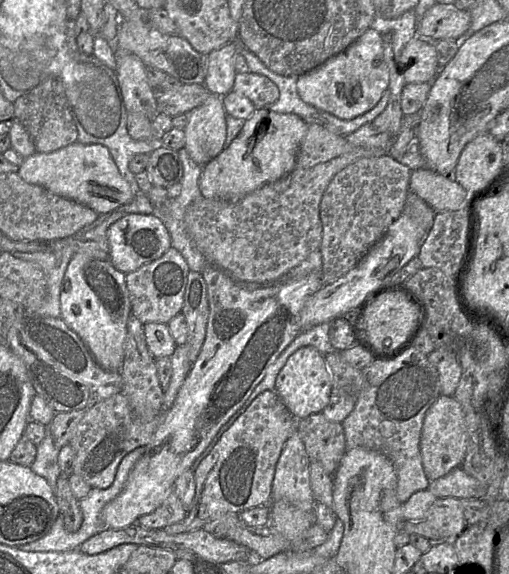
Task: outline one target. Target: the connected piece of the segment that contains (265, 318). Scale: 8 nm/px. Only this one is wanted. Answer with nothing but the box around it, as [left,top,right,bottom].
[102,262,324,529]

